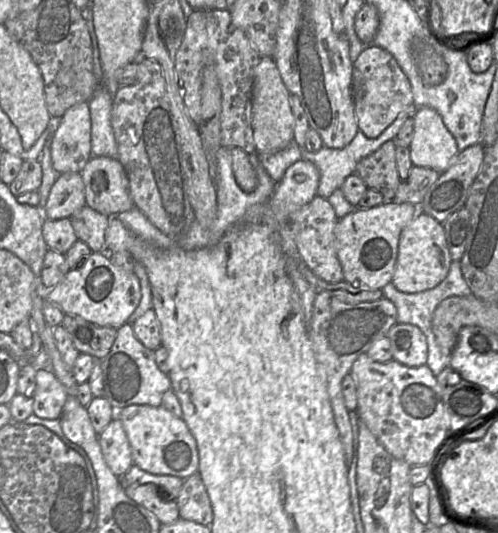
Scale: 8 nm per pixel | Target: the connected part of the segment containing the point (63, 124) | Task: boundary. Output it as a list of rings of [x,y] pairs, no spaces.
[[[89,102],[78,103],[64,113],[51,137],[50,151],[58,173],[81,173],[92,157]]]

